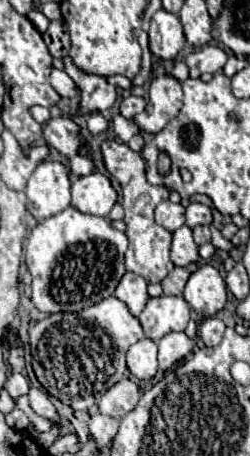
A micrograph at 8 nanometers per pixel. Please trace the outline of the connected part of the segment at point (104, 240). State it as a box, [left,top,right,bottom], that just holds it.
[25,206,127,312]

